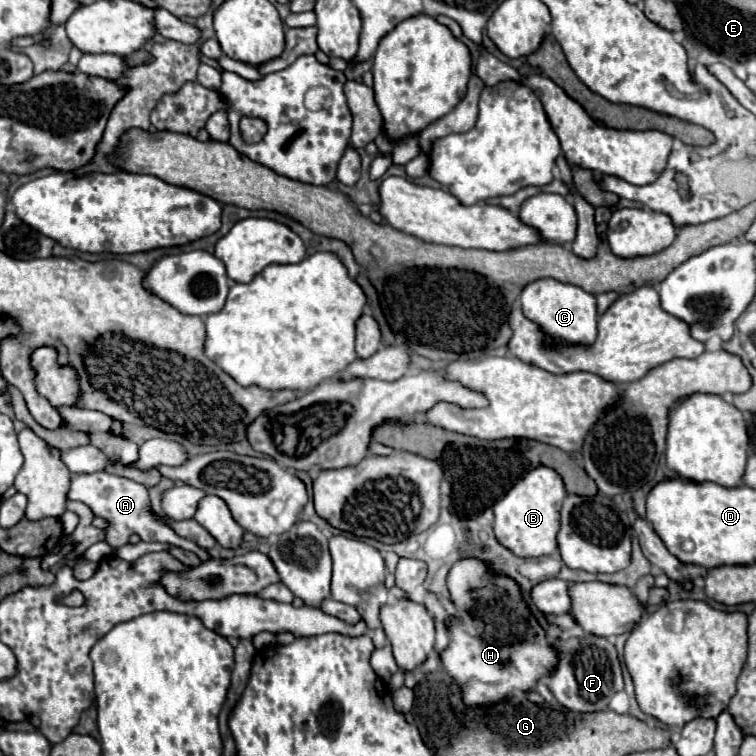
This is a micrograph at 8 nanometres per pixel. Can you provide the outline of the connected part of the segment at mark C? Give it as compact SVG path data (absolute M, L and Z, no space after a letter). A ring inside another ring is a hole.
M543 278L527 284L519 298L523 314L535 322L543 332L543 342L549 348L555 346L591 346L597 336L597 304L595 296L579 286L563 284L559 280Z

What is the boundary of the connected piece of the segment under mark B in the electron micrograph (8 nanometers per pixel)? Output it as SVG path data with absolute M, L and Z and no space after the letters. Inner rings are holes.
M547 466L531 470L525 478L515 484L497 504L495 504L495 536L497 540L515 552L517 556L549 556L557 552L557 532L559 532L559 512L563 498L567 496L561 476Z

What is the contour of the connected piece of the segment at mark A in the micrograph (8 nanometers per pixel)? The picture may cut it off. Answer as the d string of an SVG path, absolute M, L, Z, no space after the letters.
M93 472L93 474L73 474L71 476L71 490L69 490L69 500L81 500L87 506L91 506L91 510L95 512L95 516L101 516L109 522L107 528L107 538L105 542L117 550L119 546L129 542L131 534L139 534L141 540L145 542L171 542L183 550L195 552L199 556L199 560L207 562L211 560L211 554L207 550L203 550L201 546L197 546L195 542L183 540L179 536L175 536L175 532L171 528L167 528L165 524L159 524L151 512L147 512L147 508L151 508L149 504L149 496L147 496L147 488L143 484L137 484L133 480L115 476L115 474L107 474L107 472Z

